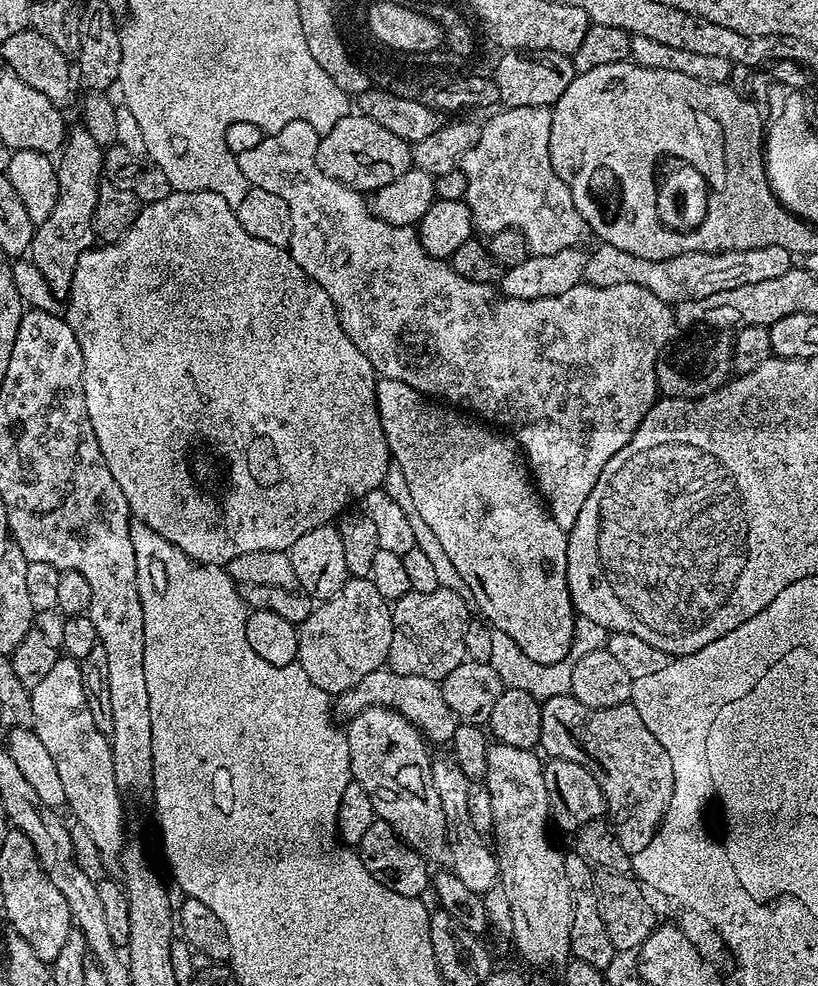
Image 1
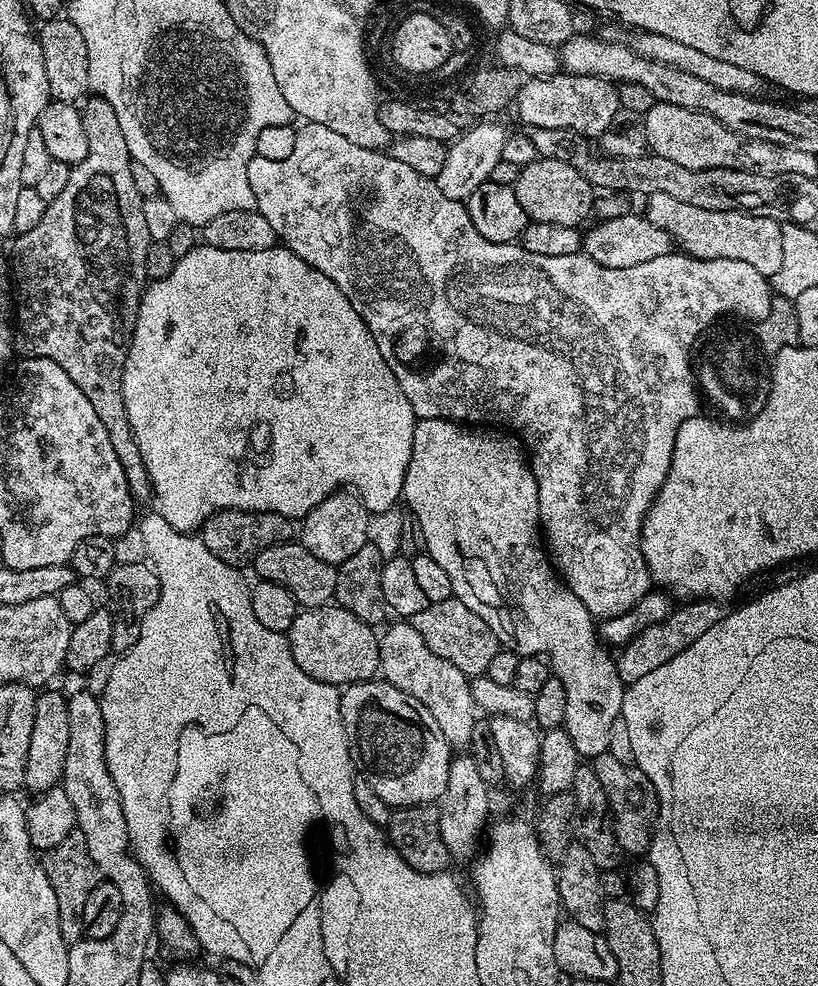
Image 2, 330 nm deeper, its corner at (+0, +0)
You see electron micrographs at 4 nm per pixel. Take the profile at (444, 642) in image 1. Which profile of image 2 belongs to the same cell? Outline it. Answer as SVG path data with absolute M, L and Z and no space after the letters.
M455 598L429 603L426 610L418 610L418 614L410 617L410 623L414 630L418 630L418 634L422 634L426 646L430 646L438 658L446 658L446 662L458 666L458 670L462 670L462 674L469 678L485 675L487 666L502 649L494 630L490 630L490 626L486 626L486 622L482 622L482 618L478 618L470 606Z

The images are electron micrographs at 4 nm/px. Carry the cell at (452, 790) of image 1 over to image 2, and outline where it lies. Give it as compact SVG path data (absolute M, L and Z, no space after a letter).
M396 622L380 636L380 671L379 675L393 684L398 690L418 698L426 710L430 710L434 722L438 722L438 730L446 738L449 746L456 750L468 748L470 734L474 734L474 726L478 719L478 709L474 702L469 677L458 670L458 666L446 662L446 658L438 658L430 646L426 646L422 634L414 630L410 622Z

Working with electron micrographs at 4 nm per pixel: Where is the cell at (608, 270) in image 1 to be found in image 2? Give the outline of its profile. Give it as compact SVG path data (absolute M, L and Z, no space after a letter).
M650 194L646 204L648 220L654 222L654 226L666 230L666 234L670 234L689 256L699 260L730 258L750 262L754 270L769 278L782 267L782 225L779 220L753 216L750 212L739 210L702 210L702 206L678 202L678 198L673 198L671 194Z

